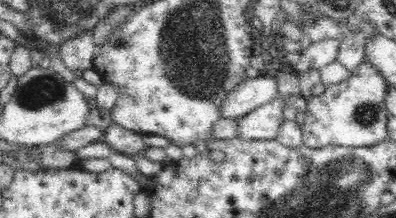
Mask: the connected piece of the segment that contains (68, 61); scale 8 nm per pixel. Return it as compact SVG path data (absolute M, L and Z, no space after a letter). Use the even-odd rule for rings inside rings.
M84 29L62 43L61 58L71 71L93 68L96 47L94 29Z

